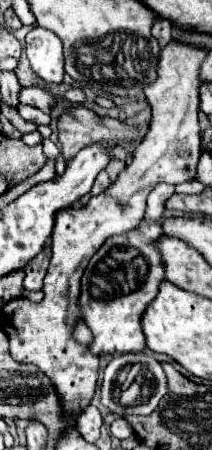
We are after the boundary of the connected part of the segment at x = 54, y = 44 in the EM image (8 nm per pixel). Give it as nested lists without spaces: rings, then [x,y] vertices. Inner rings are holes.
[[[35,26],[25,38],[27,42],[27,58],[37,76],[45,82],[63,82],[65,76],[65,60],[63,42],[51,30]]]

